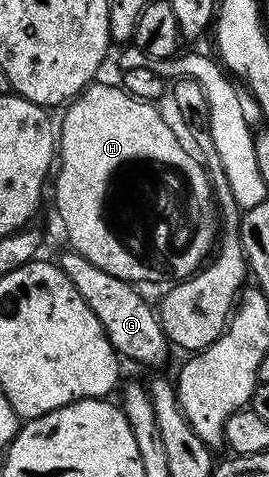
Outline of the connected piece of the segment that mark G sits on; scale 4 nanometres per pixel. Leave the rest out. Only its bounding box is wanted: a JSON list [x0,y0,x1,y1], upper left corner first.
[58,250,170,368]

